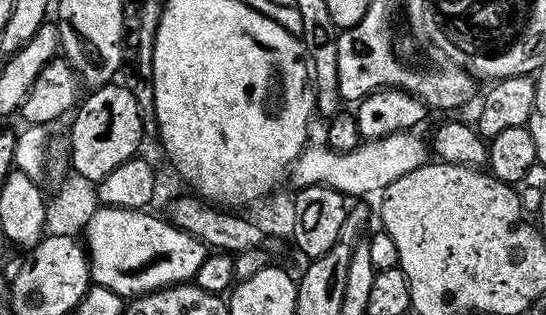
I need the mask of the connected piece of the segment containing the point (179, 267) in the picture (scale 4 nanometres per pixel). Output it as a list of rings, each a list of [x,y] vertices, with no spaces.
[[[100,206],[84,231],[84,247],[90,258],[91,281],[123,298],[145,296],[147,292],[193,281],[208,255],[202,241],[182,232],[169,219],[161,220],[141,208]]]

